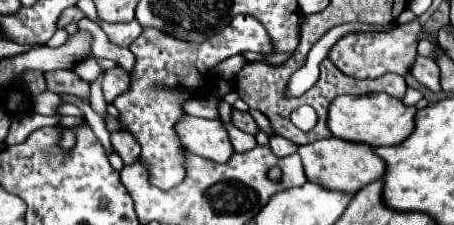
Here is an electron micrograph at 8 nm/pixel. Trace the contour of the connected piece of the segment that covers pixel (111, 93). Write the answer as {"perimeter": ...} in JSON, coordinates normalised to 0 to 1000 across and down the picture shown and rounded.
{"perimeter":[[[253,298],[231,316],[231,351],[227,351],[227,413],[231,413],[231,449],[244,458],[258,422],[275,413],[289,387],[289,342],[275,307]]]}

